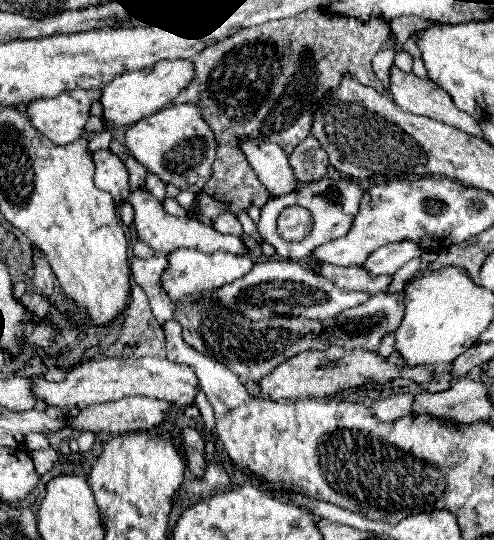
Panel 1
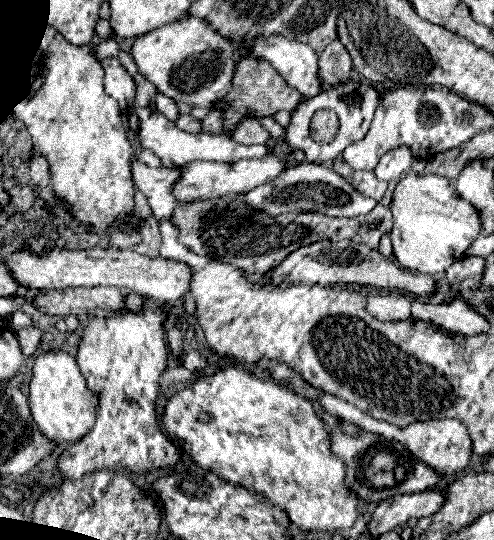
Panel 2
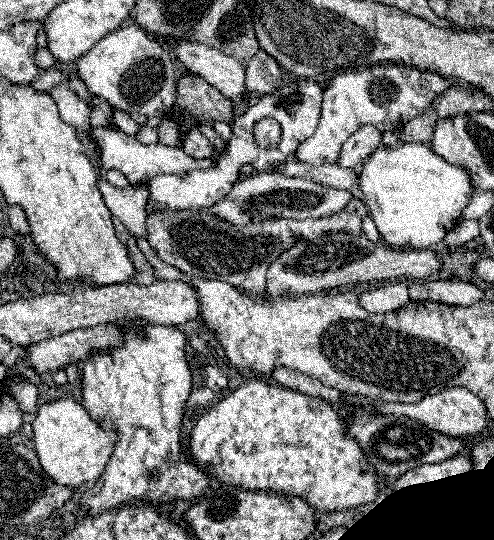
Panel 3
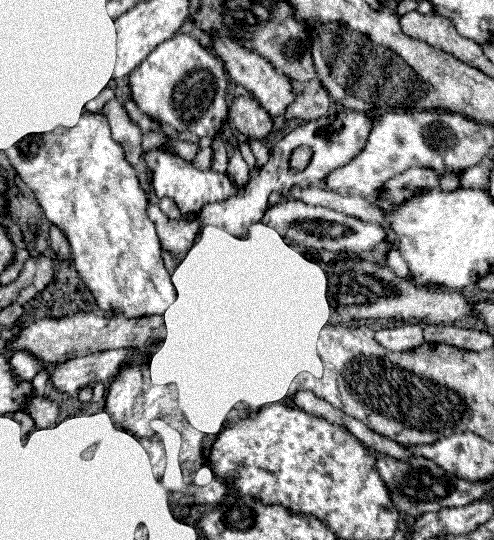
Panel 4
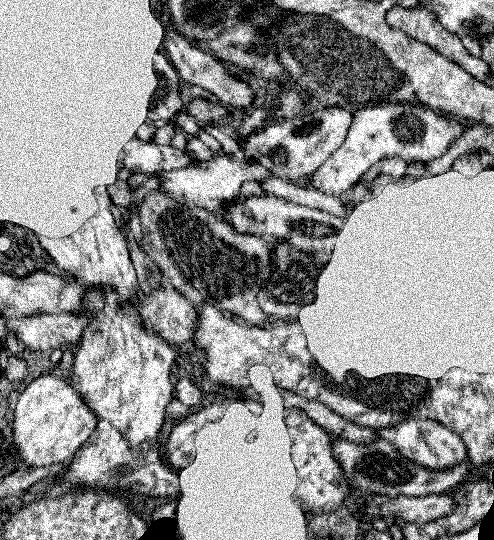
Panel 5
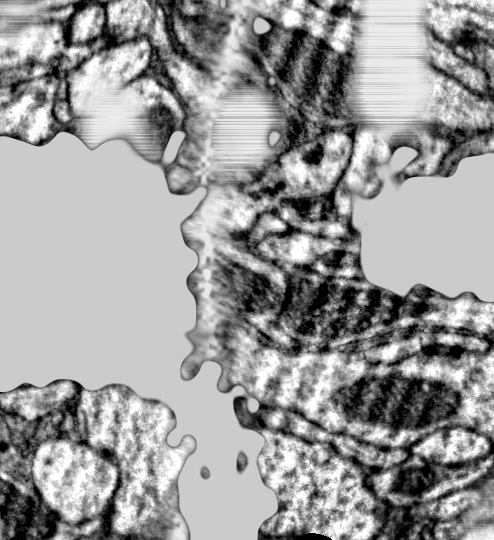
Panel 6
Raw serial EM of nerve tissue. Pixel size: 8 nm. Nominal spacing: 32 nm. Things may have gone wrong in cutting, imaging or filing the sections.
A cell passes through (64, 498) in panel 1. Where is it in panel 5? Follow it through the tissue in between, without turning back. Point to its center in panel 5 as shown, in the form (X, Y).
(52, 426)

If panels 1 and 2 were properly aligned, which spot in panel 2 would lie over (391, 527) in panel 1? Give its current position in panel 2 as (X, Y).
(399, 432)

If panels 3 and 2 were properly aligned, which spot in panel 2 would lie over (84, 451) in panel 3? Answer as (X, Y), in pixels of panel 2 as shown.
(74, 405)

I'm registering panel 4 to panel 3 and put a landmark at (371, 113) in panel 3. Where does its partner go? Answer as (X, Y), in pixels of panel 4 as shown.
(426, 158)

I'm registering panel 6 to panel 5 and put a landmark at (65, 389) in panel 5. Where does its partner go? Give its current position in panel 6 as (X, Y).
(75, 448)

